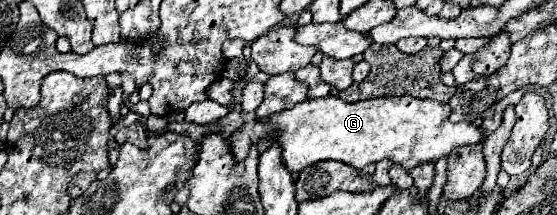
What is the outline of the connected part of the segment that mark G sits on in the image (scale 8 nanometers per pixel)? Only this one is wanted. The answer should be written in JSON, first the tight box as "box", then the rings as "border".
{"box":[228,95,482,173],"border":[[[328,95],[322,99],[308,99],[280,115],[272,115],[264,121],[256,119],[252,123],[242,125],[228,141],[228,149],[234,157],[236,163],[242,163],[250,149],[256,147],[258,153],[264,153],[276,139],[278,147],[282,149],[282,163],[290,173],[300,173],[308,165],[318,163],[318,161],[342,161],[354,169],[364,169],[370,163],[378,163],[382,159],[390,159],[394,163],[404,165],[406,169],[412,169],[420,163],[426,161],[438,161],[446,157],[454,147],[460,145],[472,145],[482,141],[482,129],[462,121],[462,123],[452,123],[448,119],[450,107],[444,103],[432,103],[428,99],[416,99],[416,97],[380,97],[380,99],[368,99],[368,101],[356,101],[356,103],[346,103],[340,97]]]}

